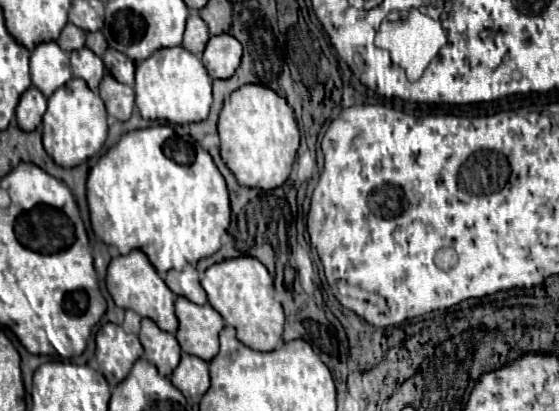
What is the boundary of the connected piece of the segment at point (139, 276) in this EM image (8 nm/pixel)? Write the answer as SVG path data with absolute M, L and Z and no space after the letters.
M134 249L128 255L114 257L108 265L106 287L118 307L132 309L140 317L152 319L154 323L158 323L158 327L162 327L162 331L176 333L176 329L178 329L178 319L174 313L176 295L166 287L166 283L160 279L160 275L156 273L156 269L152 267L152 263L148 261L148 257L142 251Z

